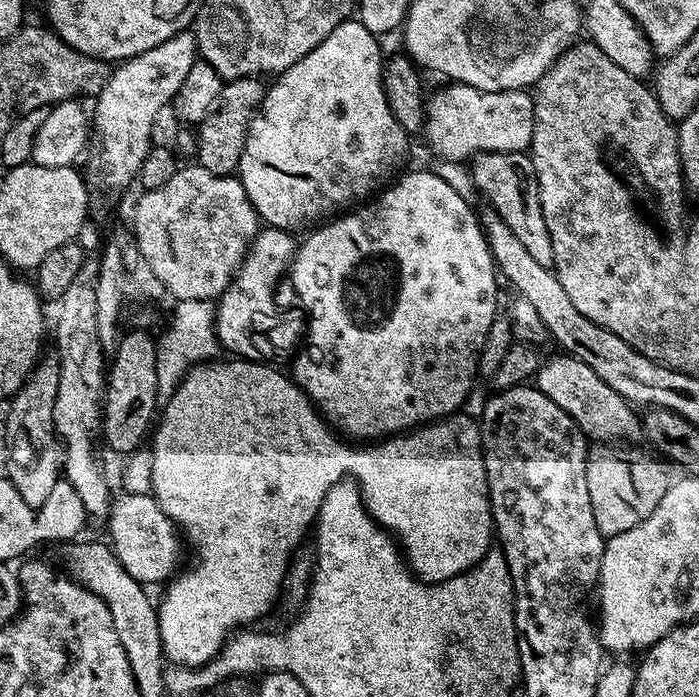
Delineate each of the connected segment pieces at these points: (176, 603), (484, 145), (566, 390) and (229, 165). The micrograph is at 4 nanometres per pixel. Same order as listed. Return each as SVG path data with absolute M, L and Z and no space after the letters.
M232 358L229 359L229 364L220 364L221 362L209 362L206 364L197 364L196 367L191 368L186 375L184 375L184 380L178 387L174 390L174 394L168 399L168 401L163 405L162 411L159 413L158 419L154 424L154 431L150 436L150 451L152 454L152 490L151 495L156 497L158 506L162 506L164 513L168 515L172 521L176 523L177 529L188 544L192 547L192 561L185 563L183 567L177 571L176 575L172 577L171 580L167 581L166 587L163 589L164 597L158 600L158 611L156 617L158 618L158 630L160 631L160 645L164 647L165 657L173 665L179 666L181 668L198 668L202 664L209 664L210 661L220 653L221 648L224 647L224 643L228 641L228 637L233 635L237 630L243 629L244 624L252 624L255 620L260 620L272 607L276 604L276 599L279 598L280 592L282 596L282 589L285 587L288 570L292 567L292 562L294 557L297 555L296 547L304 540L304 535L307 534L308 528L310 529L315 525L316 515L320 513L320 507L322 506L322 498L326 498L326 490L330 490L330 486L334 486L339 480L343 480L348 477L355 479L356 483L360 486L360 494L366 505L366 511L372 515L372 519L380 525L381 528L387 528L389 533L393 537L398 538L399 547L402 549L402 555L408 565L412 570L412 575L416 579L421 580L423 584L437 584L443 580L449 580L455 576L461 576L468 569L473 568L476 563L482 559L482 557L488 553L488 551L493 547L494 544L494 525L492 523L492 505L488 503L488 479L486 478L486 466L484 465L484 455L480 449L480 430L475 419L472 420L465 414L453 414L445 419L438 420L435 422L429 422L423 426L417 426L407 432L399 433L395 436L390 436L387 438L381 438L375 442L365 443L363 446L357 446L355 443L349 442L347 439L341 438L333 429L330 427L327 420L320 415L317 407L313 404L310 397L296 385L295 380L292 379L291 375L287 371L279 372L279 367L273 366L268 362L257 362L254 360L245 360L243 358Z
M455 82L447 85L441 92L431 93L426 104L426 115L422 136L428 139L428 144L442 160L467 161L481 152L522 152L531 145L534 134L535 99L527 91L491 92L478 90L469 84Z
M559 354L553 360L545 359L534 377L534 386L550 402L555 402L574 418L577 426L583 430L585 437L592 442L636 442L642 436L642 420L637 409L618 394L610 390L586 362L576 356Z
M255 76L227 81L223 85L218 98L211 103L209 113L202 118L195 129L196 155L199 167L210 170L210 174L231 176L239 169L242 150L246 146L246 138L250 130L250 122L264 101L266 84Z

